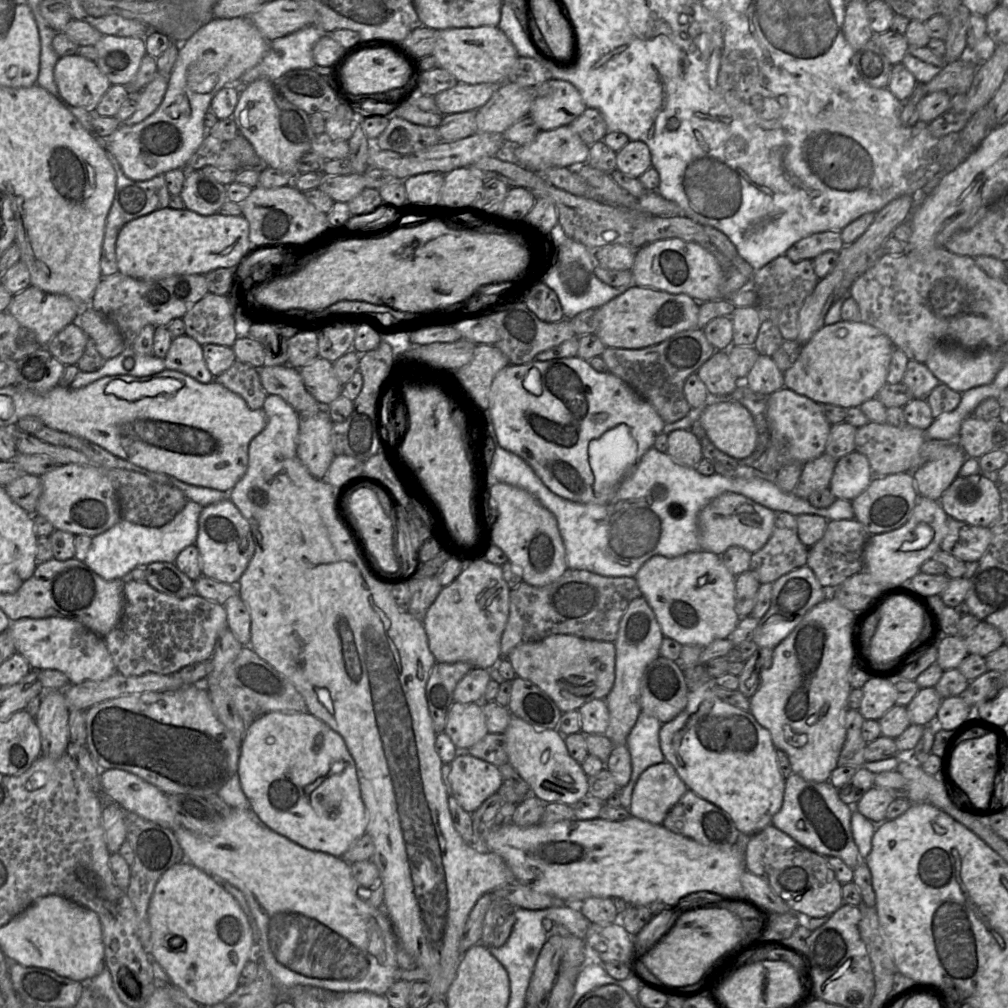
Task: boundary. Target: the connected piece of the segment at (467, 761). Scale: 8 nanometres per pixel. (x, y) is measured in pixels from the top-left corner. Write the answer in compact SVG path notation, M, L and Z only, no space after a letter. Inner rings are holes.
M460 749L450 766L452 796L469 813L496 793L504 781L497 766L472 756L468 749Z

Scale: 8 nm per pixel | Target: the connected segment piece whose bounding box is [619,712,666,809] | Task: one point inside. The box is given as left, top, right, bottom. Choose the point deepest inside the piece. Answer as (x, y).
(643, 743)

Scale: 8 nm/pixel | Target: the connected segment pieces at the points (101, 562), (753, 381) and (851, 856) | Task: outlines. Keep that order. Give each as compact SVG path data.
M188 500L185 507L161 527L142 526L121 518L107 531L92 537L91 546L83 562L104 580L127 579L136 567L145 567L153 562L175 563L184 548L195 545L202 509L200 504Z
M760 354L743 382L754 393L763 396L784 387L783 372L771 357Z
M792 773L785 779L783 804L773 816L771 825L809 850L825 857L838 857L854 869L861 859L851 829L853 810L840 799L838 789L830 781L807 781Z

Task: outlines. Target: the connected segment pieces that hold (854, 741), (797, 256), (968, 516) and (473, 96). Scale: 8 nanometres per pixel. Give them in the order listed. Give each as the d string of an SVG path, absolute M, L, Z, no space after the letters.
M849 709L846 714L846 739L838 758L838 766L861 767L865 763L867 742L862 736L865 718L858 710Z
M839 231L818 232L794 243L785 255L794 262L813 260L826 251L839 252L844 245Z
M957 476L939 500L949 519L973 526L992 526L1000 517L1000 494L993 476Z
M458 83L434 96L442 115L476 111L484 106L496 90L497 85L490 83Z

